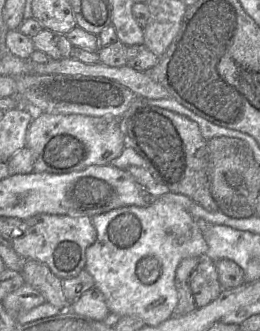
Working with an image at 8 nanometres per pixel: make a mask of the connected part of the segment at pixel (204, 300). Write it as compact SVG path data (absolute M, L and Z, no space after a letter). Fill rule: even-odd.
M206 256L201 257L190 275L189 284L196 307L203 307L215 300L223 290L215 261Z

